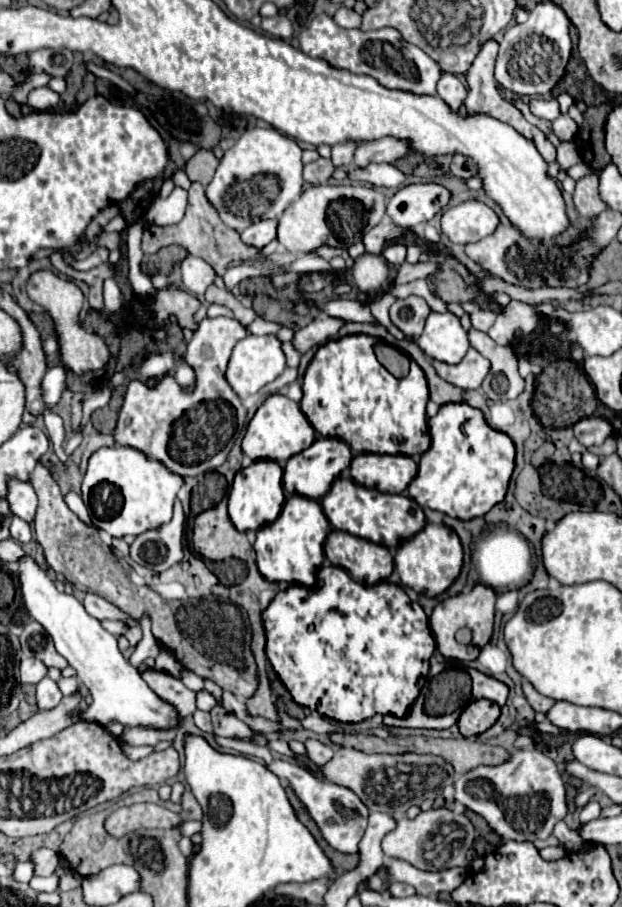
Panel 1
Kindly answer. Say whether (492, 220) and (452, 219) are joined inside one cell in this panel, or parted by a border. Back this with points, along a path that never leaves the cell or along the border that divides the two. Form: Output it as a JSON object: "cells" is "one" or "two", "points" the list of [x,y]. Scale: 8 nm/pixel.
{"cells":"one","points":[[472,223]]}

